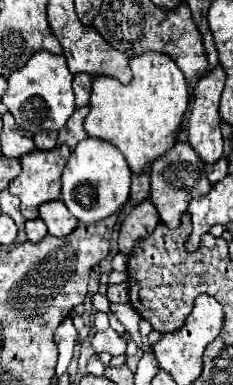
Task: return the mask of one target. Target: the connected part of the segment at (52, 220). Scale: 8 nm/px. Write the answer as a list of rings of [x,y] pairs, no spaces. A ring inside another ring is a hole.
[[[62,200],[46,202],[38,210],[40,210],[40,218],[46,222],[48,232],[52,236],[68,236],[78,226],[78,220],[74,220],[74,216],[66,212],[66,206],[62,204]]]

